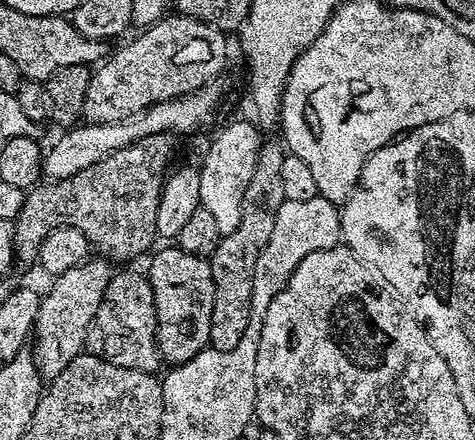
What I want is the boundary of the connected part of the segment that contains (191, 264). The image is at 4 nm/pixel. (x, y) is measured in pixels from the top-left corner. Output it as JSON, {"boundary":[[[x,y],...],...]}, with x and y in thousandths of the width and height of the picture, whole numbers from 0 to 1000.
{"boundary":[[[371,559],[339,561],[347,564],[333,561],[312,584],[309,625],[326,677],[331,793],[341,820],[362,832],[411,814],[438,784],[453,650],[434,584],[394,577],[394,568]]]}

